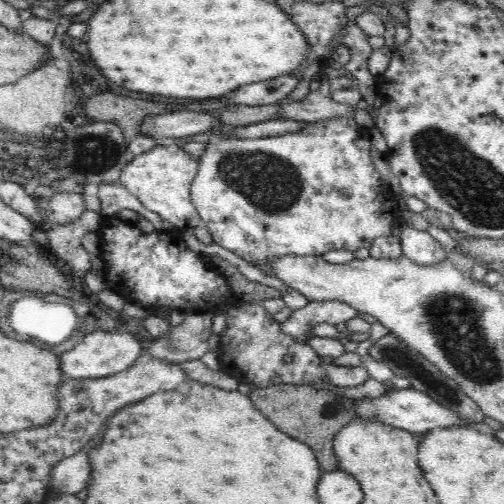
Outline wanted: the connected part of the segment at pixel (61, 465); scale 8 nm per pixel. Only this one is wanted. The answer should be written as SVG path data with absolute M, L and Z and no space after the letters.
M106 423L100 426L98 434L92 436L76 454L70 458L64 458L51 468L50 486L52 494L76 494L84 490L91 481L90 462L88 454L90 450L102 442L106 433Z

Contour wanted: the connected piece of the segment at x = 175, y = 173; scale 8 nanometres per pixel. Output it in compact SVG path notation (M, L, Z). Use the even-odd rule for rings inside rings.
M173 141L156 145L152 150L135 156L122 170L119 182L142 206L174 226L181 233L201 223L201 217L191 201L191 183L198 175L198 161Z

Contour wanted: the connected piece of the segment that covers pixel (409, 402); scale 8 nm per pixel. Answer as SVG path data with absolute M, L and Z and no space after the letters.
M413 387L403 389L392 389L376 398L369 399L364 396L363 400L356 400L357 418L378 417L382 421L389 423L390 426L402 427L402 430L408 430L416 436L426 436L432 430L438 428L458 428L460 426L469 427L464 421L458 419L458 415L444 405L430 398L430 395L417 391Z

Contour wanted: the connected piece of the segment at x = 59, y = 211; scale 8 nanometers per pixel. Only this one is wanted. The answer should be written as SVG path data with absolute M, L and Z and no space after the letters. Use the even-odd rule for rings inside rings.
M60 192L51 196L45 211L52 225L66 226L74 224L82 217L86 211L85 201L76 192Z

